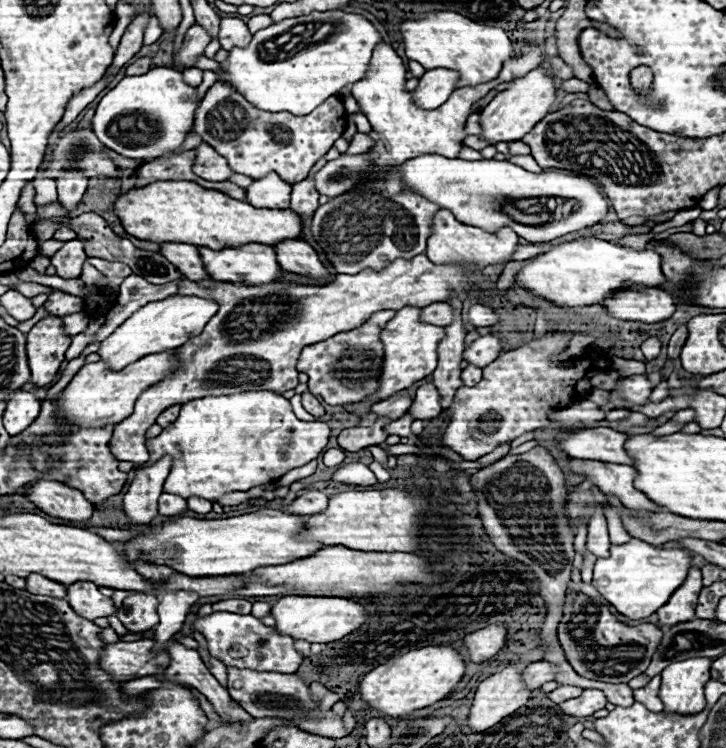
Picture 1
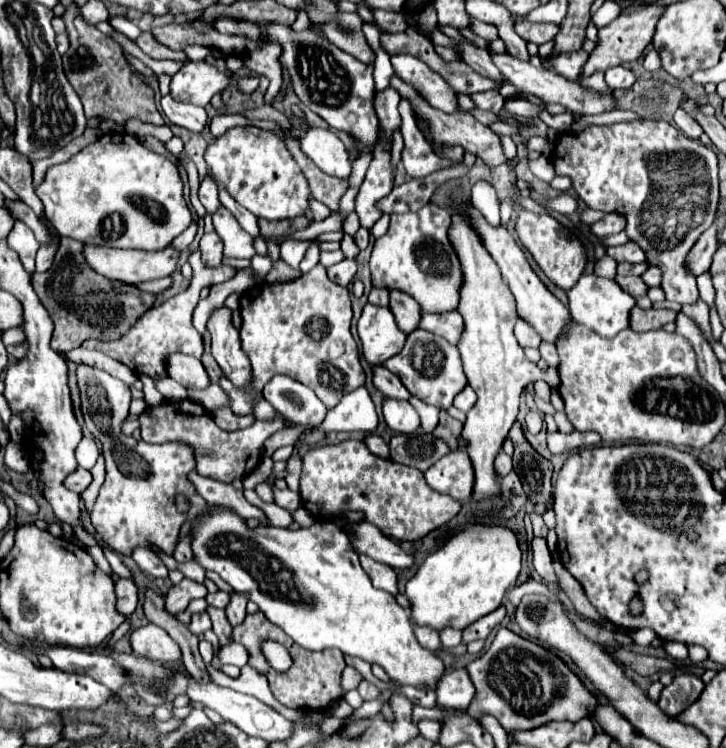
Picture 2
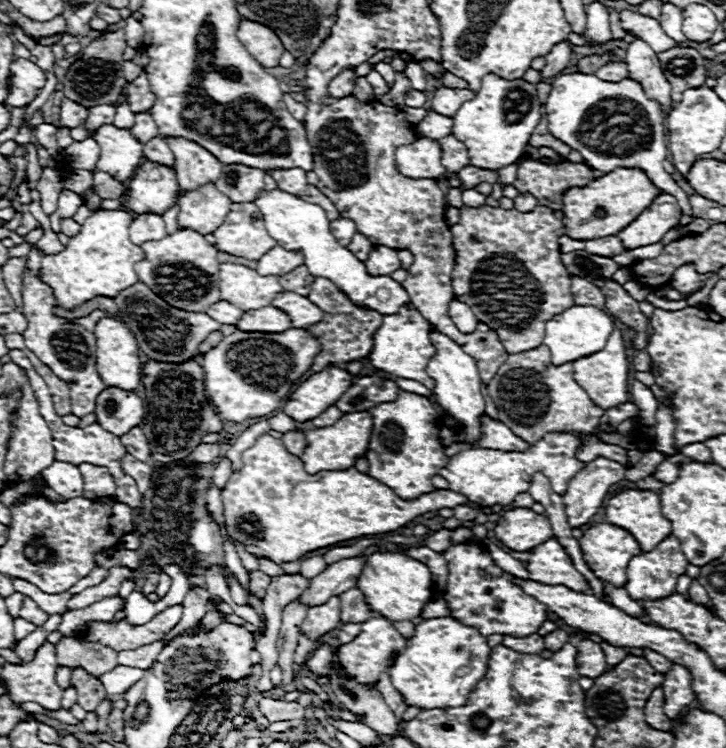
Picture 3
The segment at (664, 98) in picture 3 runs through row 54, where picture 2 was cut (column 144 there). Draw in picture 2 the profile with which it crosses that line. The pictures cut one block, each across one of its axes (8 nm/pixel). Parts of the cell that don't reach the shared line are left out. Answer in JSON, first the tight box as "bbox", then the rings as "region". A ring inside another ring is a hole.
{"bbox":[130,624,180,660],"region":[[[156,624],[140,626],[130,636],[130,646],[136,656],[144,656],[150,660],[180,660],[180,646]]]}

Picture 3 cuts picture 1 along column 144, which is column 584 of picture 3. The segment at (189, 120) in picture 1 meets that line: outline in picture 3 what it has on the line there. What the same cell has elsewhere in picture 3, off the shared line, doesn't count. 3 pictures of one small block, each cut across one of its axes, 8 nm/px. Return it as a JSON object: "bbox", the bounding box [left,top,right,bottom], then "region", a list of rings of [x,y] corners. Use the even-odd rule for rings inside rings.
{"bbox":[546,72,692,214],"region":[[[582,72],[560,74],[552,82],[552,90],[546,100],[546,114],[550,134],[570,148],[578,150],[590,168],[602,172],[612,172],[614,168],[640,168],[650,180],[654,180],[654,186],[658,186],[660,192],[678,198],[684,214],[692,214],[686,192],[662,166],[662,162],[668,158],[664,112],[656,100],[644,94],[640,82],[634,82],[632,78],[606,82],[596,78],[594,74]],[[588,114],[594,114],[594,118],[600,118],[600,122],[594,122],[592,126],[582,126]]]}

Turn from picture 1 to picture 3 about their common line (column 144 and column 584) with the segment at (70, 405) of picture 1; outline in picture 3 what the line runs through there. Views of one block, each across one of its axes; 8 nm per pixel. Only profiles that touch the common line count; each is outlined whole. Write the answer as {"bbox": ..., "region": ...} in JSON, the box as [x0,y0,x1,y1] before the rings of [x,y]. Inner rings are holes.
{"bbox":[574,328,630,410],"region":[[[618,328],[610,334],[606,346],[600,352],[594,352],[586,358],[578,358],[574,362],[574,380],[590,394],[592,402],[596,402],[604,410],[614,408],[614,406],[630,400],[630,394],[626,392],[628,358],[626,358],[626,346],[622,340],[622,332]]]}

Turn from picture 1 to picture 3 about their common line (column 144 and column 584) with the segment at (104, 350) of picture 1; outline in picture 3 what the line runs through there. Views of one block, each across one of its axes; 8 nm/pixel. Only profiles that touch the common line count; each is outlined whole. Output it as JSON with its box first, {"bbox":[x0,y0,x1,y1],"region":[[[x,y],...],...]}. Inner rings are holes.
{"bbox":[544,306,614,366],"region":[[[572,306],[564,312],[556,314],[550,322],[546,322],[546,338],[544,344],[552,352],[552,364],[560,366],[564,362],[574,362],[576,358],[590,356],[598,350],[602,350],[614,330],[614,320],[606,310],[600,310],[596,306]]]}

